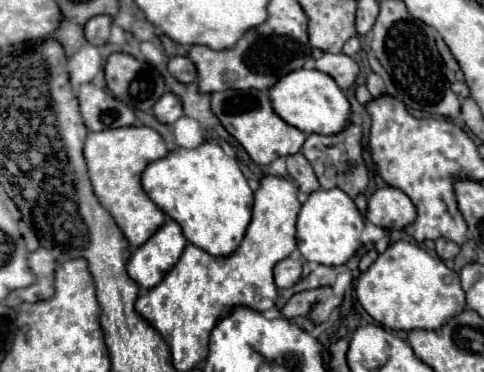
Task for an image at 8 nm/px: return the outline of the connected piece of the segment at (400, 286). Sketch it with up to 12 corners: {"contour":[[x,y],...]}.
{"contour":[[396,241],[360,275],[382,327],[434,331],[466,307],[458,273]]}

